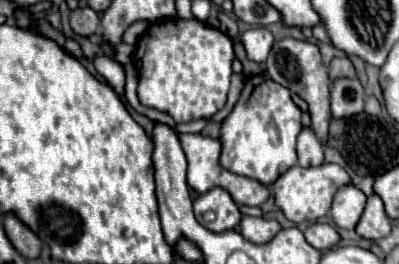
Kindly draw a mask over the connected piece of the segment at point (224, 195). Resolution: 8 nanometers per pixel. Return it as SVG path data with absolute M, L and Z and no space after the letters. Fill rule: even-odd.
M212 188L206 194L200 194L193 201L193 210L196 220L204 228L208 228L210 232L216 232L216 234L236 228L240 224L240 220L242 220L238 204L232 200L230 192L226 192L224 188ZM208 210L216 212L216 220L214 222L206 222L202 218L202 214L208 212Z

